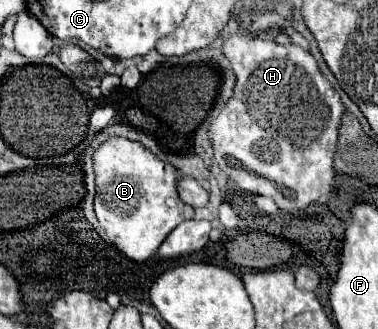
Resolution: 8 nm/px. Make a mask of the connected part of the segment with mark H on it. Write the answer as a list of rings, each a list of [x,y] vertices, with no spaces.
[[[234,35],[222,47],[226,57],[232,61],[232,69],[236,73],[236,87],[234,97],[228,101],[228,105],[208,129],[216,161],[220,163],[220,167],[224,165],[226,157],[240,161],[242,167],[250,169],[250,173],[256,173],[252,175],[250,191],[246,192],[272,197],[284,212],[305,209],[316,203],[320,197],[332,191],[338,127],[342,115],[346,113],[344,103],[320,71],[316,59],[306,49],[294,43],[280,45],[270,39]]]

